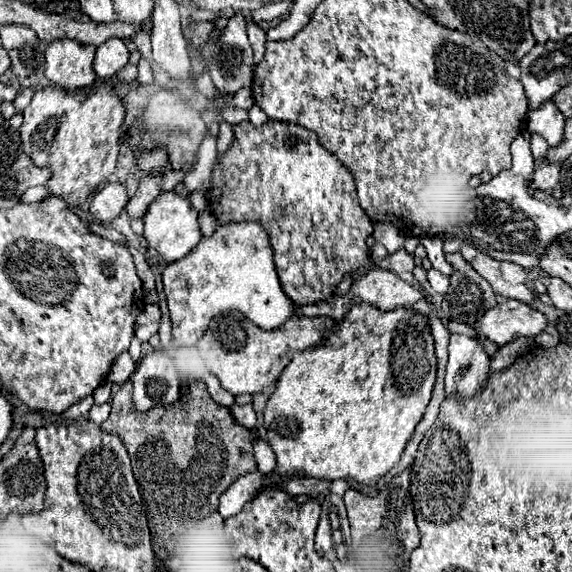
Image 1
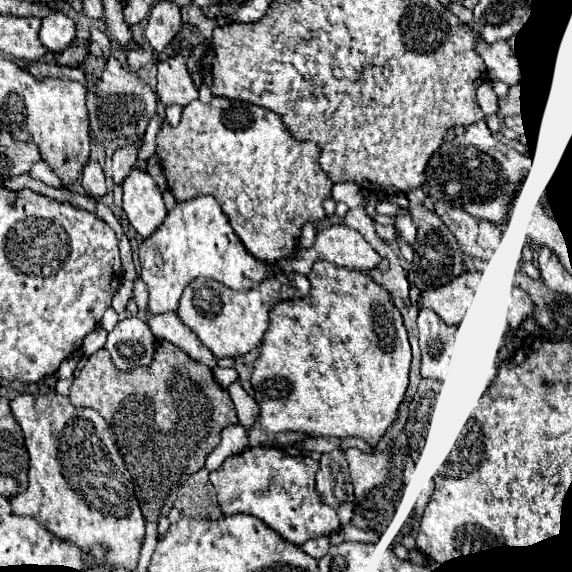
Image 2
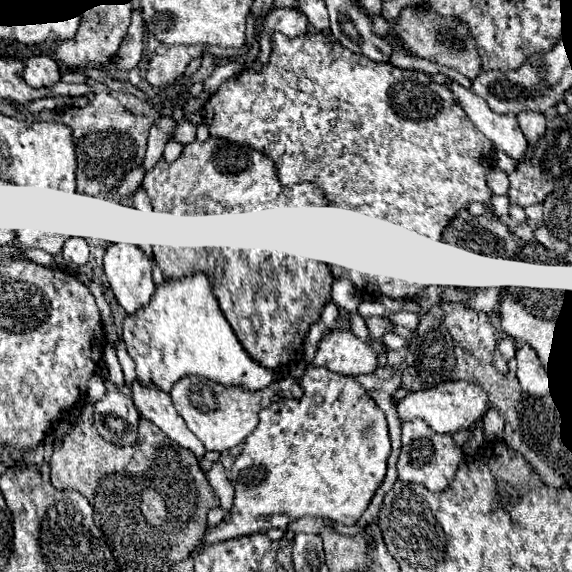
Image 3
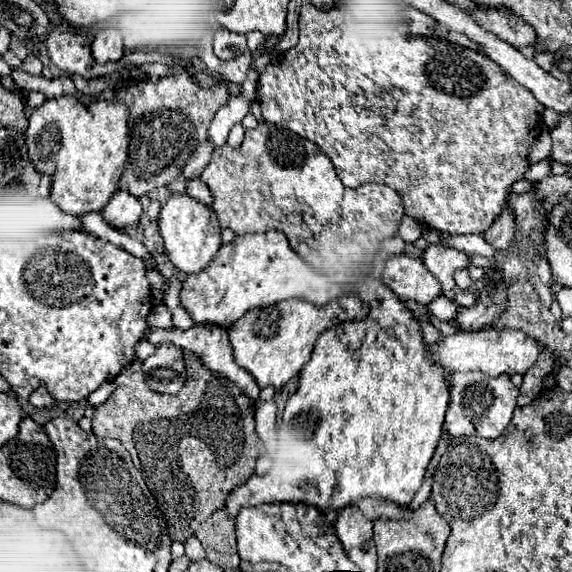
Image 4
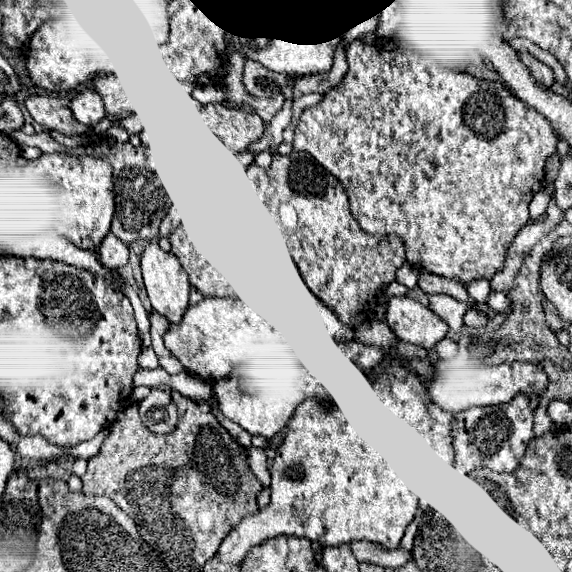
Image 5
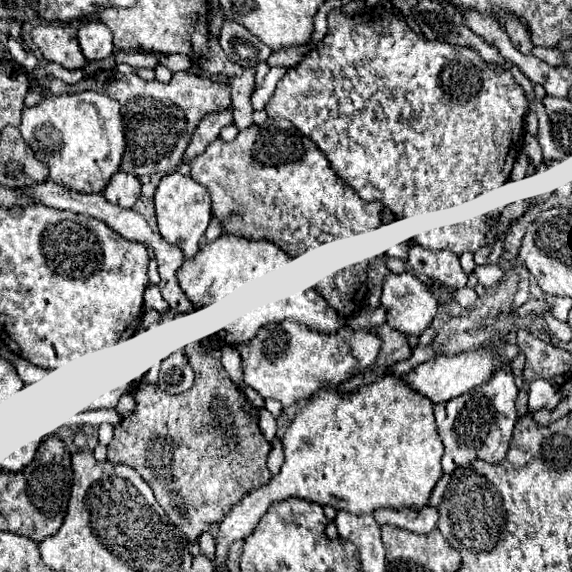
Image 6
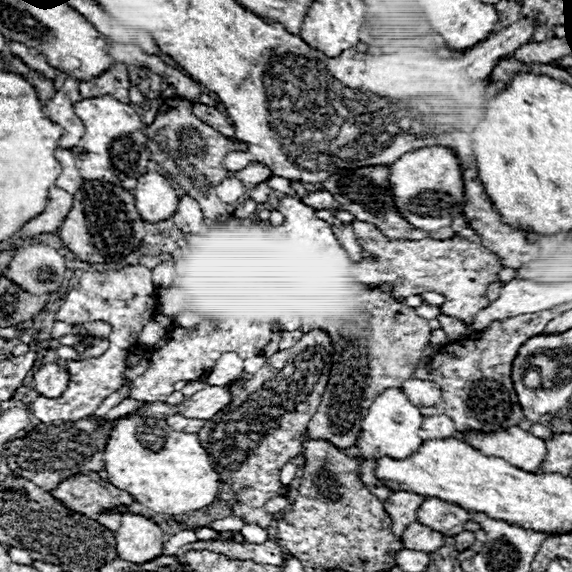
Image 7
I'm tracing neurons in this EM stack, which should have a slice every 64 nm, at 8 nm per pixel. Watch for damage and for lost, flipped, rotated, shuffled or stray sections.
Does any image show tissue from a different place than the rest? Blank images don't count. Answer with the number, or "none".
7

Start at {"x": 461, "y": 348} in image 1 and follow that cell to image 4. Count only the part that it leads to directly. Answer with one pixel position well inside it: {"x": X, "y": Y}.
{"x": 482, "y": 405}

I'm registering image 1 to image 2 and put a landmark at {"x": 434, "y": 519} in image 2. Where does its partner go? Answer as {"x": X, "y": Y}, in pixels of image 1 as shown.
{"x": 422, "y": 567}

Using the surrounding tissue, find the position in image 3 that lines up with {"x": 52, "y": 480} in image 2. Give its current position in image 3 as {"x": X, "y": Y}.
{"x": 34, "y": 559}

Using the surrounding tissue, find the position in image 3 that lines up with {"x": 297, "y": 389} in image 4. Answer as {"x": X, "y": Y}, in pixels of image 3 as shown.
{"x": 243, "y": 454}

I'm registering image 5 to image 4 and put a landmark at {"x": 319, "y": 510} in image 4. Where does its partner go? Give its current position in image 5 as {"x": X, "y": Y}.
{"x": 312, "y": 542}

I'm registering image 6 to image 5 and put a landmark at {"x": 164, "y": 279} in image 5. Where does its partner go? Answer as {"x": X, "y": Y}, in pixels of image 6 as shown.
{"x": 182, "y": 210}

